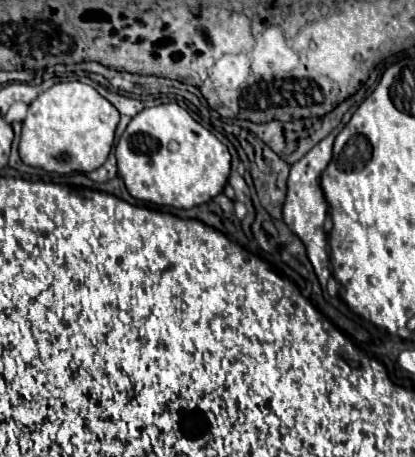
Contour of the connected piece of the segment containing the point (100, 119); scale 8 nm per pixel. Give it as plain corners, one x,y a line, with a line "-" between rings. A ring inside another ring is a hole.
77,80
59,82
29,104
19,142
21,160
29,166
57,174
93,172
107,160
111,152
117,122
117,108
93,86

